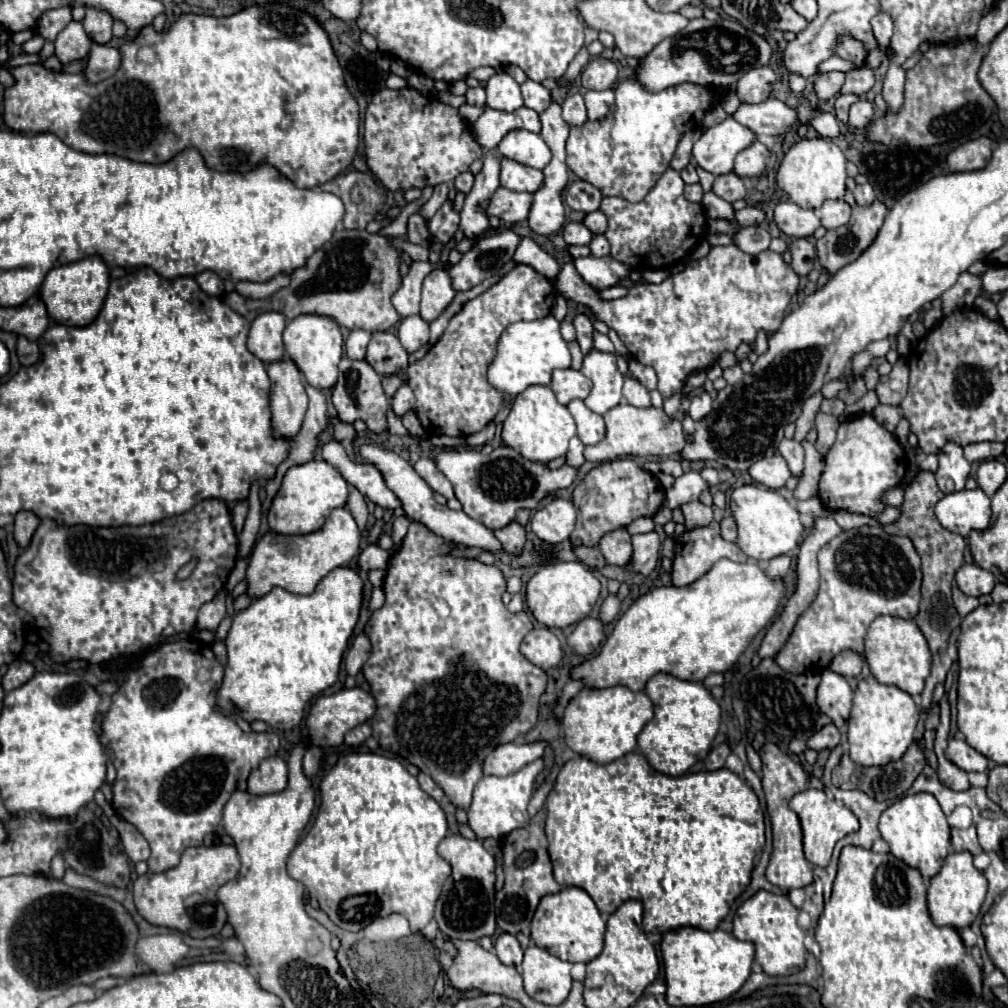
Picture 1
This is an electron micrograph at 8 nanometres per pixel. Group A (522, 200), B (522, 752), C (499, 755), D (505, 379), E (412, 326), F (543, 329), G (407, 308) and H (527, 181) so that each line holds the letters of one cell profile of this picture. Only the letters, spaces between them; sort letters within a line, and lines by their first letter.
A
B C
D F
E
G
H

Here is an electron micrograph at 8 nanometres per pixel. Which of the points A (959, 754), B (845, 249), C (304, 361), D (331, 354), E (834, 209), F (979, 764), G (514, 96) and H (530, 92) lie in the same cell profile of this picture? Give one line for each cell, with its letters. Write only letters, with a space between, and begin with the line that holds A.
A F
B
C D
E
G
H

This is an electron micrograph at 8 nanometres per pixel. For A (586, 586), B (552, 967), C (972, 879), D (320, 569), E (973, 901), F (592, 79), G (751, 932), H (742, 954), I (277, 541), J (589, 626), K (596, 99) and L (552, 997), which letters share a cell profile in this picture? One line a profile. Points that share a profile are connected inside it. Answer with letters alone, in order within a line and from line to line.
A
B L
C E
D I
F
G
H
J
K

